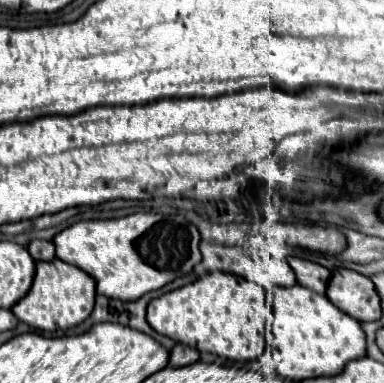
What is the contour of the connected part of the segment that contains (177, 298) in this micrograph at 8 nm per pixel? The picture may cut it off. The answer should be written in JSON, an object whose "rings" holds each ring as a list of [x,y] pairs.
{"rings":[[[216,272],[216,274],[206,274],[202,278],[198,278],[194,284],[182,286],[178,290],[166,292],[160,298],[154,298],[148,304],[148,312],[146,312],[146,320],[148,324],[158,332],[164,334],[180,344],[192,346],[200,352],[212,352],[230,360],[256,360],[264,354],[266,350],[266,340],[264,340],[264,320],[266,316],[266,296],[264,296],[264,288],[258,284],[248,284],[244,278],[232,276],[232,274],[224,274],[224,272]]]}

